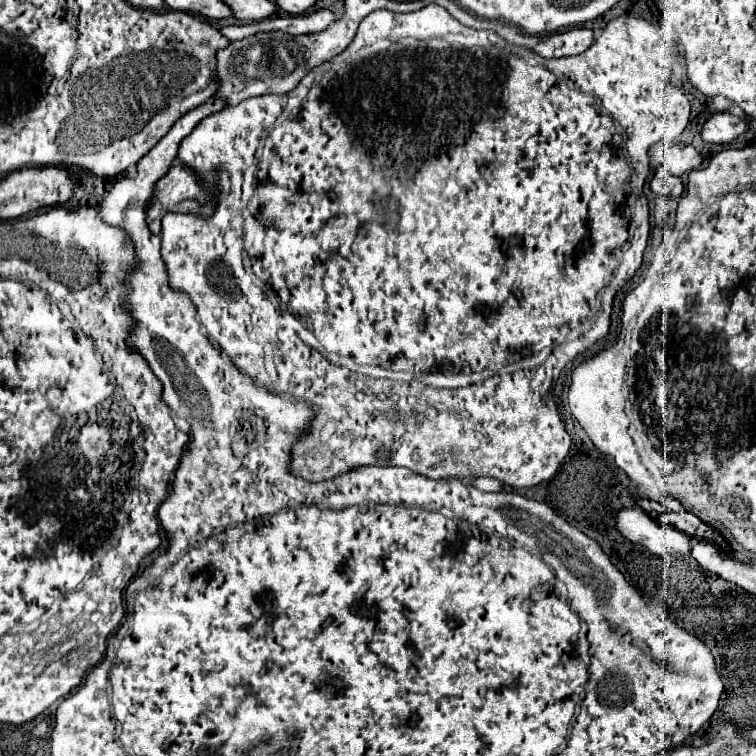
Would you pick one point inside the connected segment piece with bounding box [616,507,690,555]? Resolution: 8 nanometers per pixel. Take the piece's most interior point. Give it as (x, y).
(634, 524)

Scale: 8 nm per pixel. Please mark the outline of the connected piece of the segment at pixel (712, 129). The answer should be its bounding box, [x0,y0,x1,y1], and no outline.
[702,113,748,145]

